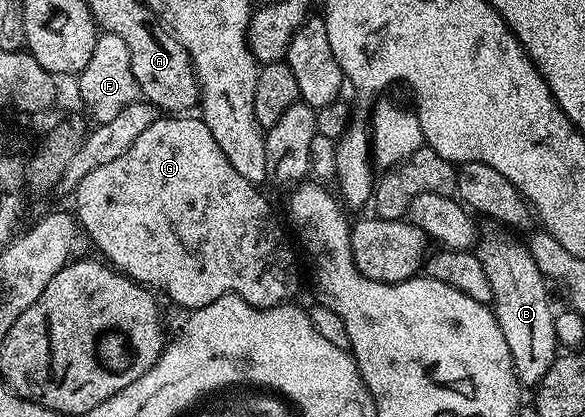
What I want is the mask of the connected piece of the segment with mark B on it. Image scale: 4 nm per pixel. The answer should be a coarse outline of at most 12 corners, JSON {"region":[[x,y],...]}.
{"region":[[527,245],[474,253],[516,379],[535,388],[558,356],[549,283]]}

